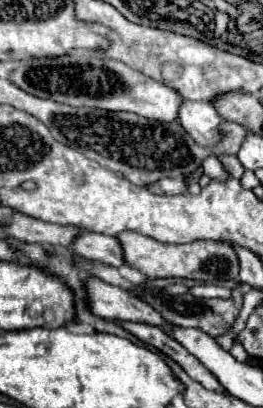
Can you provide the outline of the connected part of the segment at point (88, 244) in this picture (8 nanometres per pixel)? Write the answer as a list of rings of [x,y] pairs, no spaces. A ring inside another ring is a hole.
[[[86,231],[86,233],[76,237],[72,249],[74,249],[74,253],[78,253],[80,257],[84,257],[88,261],[102,261],[102,263],[112,265],[112,267],[126,265],[120,241],[116,237],[110,237],[110,235]]]

